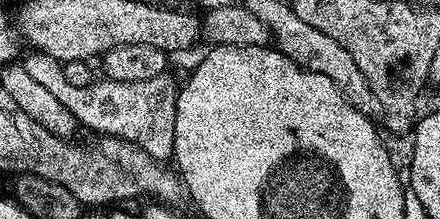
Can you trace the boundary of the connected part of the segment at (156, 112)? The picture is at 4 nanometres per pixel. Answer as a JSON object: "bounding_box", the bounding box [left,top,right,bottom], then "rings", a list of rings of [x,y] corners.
{"bounding_box":[23,52,178,160],"rings":[[[29,52],[23,59],[25,70],[42,86],[77,117],[78,123],[89,130],[94,130],[97,136],[119,138],[122,142],[130,142],[137,146],[147,156],[158,160],[173,158],[173,145],[175,144],[175,112],[177,111],[178,83],[173,83],[172,73],[166,72],[155,76],[155,80],[139,80],[139,84],[127,84],[126,82],[111,82],[108,80],[94,81],[92,86],[75,88],[71,86],[62,70],[62,62],[55,60],[55,56],[47,56],[40,52]]]}

